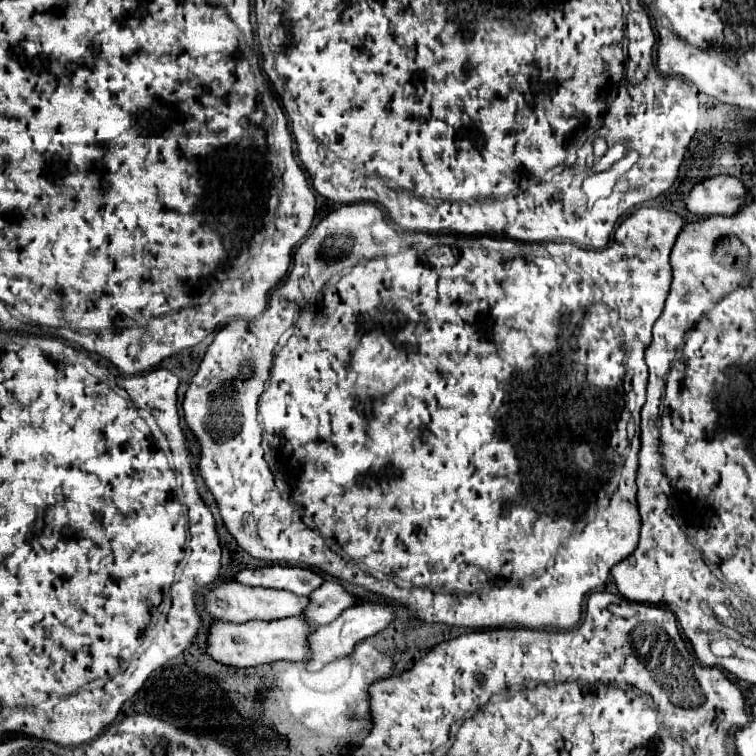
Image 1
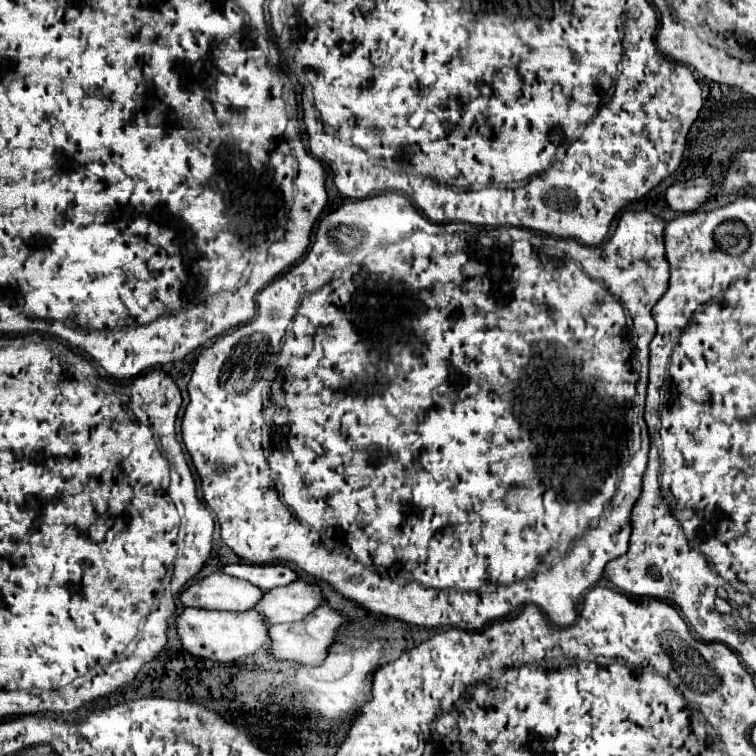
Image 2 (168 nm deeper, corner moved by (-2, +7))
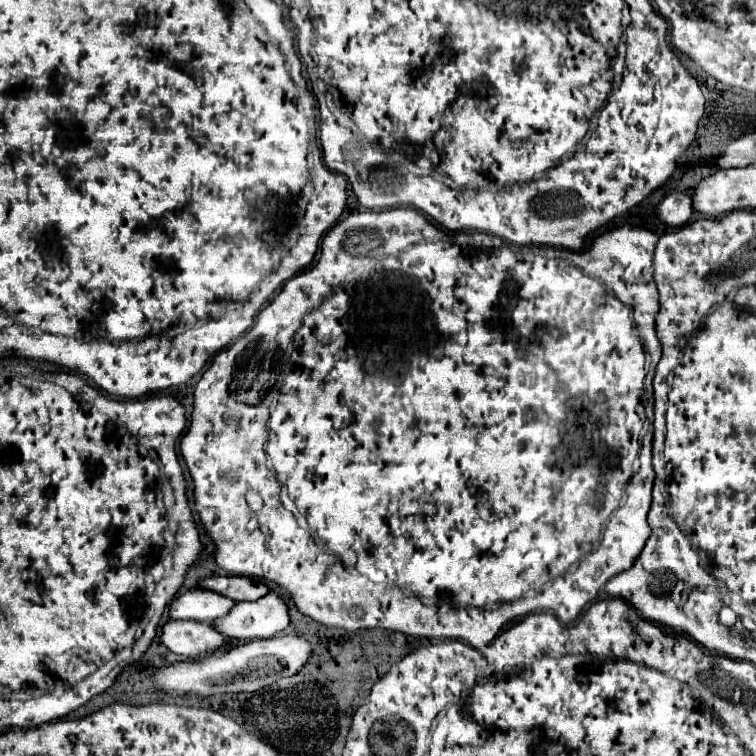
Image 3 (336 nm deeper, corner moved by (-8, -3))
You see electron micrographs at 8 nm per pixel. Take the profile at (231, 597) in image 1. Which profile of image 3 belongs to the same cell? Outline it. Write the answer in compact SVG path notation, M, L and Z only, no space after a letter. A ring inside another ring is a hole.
M189 590L177 596L169 606L169 616L173 620L201 620L213 622L231 610L233 602L209 590Z

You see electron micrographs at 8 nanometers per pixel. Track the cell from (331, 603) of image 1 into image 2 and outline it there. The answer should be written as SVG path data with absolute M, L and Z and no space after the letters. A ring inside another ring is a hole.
M297 580L285 588L273 588L265 592L255 610L265 614L269 624L297 622L313 612L321 602L323 590L319 586Z

